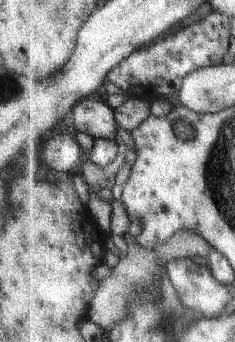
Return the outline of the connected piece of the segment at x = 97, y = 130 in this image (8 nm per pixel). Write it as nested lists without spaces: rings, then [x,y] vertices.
[[[87,96],[74,109],[74,128],[95,138],[117,137],[116,110],[109,102]]]

